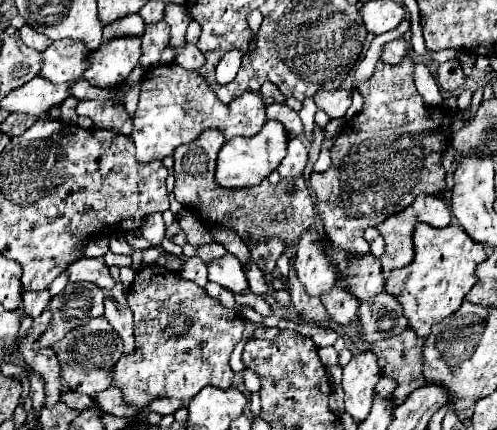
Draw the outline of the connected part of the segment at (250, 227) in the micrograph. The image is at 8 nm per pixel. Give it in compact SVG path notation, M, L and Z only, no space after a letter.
M206 129L194 143L182 145L174 155L174 177L176 187L174 195L184 207L188 207L206 227L224 227L240 235L240 239L254 249L262 241L280 239L286 247L298 243L304 231L314 229L316 213L302 177L296 177L294 185L290 181L280 181L278 185L270 185L264 179L258 187L246 189L226 189L218 187L214 179L216 169L216 155L224 145L224 137L218 129Z

